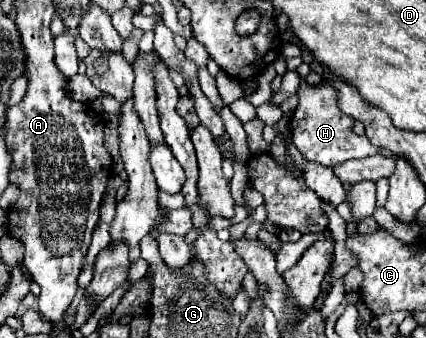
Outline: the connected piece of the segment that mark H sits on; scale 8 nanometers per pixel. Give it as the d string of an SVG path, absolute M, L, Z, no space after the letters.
M323 82L317 86L309 86L309 84L299 86L299 104L295 112L291 114L289 128L291 128L291 138L297 150L307 160L313 160L321 166L337 166L351 158L365 158L365 156L377 154L379 146L373 146L367 140L367 136L361 136L361 138L355 136L351 132L351 124L353 120L349 116L339 114L333 88L327 88L327 84Z

